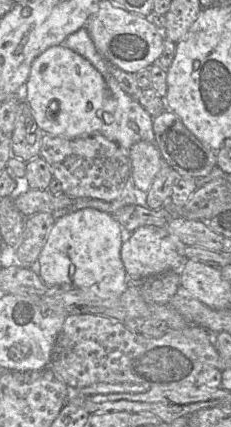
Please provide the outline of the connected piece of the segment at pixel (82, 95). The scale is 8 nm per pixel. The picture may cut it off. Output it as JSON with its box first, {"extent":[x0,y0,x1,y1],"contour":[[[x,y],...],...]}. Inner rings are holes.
{"extent":[25,44,116,138],"contour":[[[64,44],[52,46],[32,63],[25,83],[27,104],[44,134],[79,138],[101,133],[104,111],[114,115],[116,102],[110,96],[102,74],[84,57]]]}

